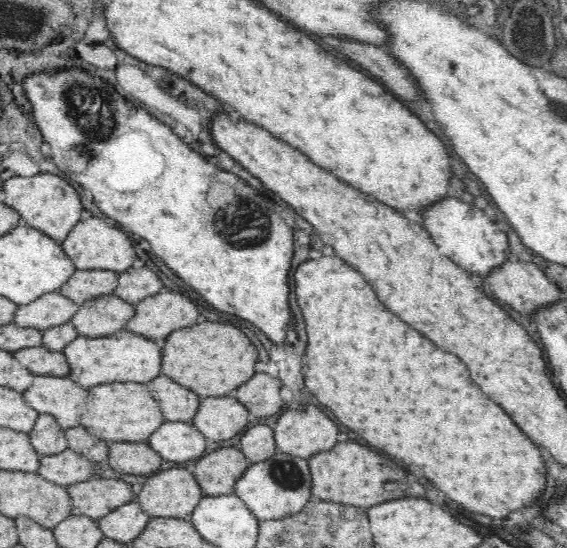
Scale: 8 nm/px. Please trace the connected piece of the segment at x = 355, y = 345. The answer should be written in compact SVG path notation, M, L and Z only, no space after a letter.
M336 255L310 259L296 269L294 289L308 331L308 371L303 375L306 387L342 425L366 439L370 447L408 465L424 467L426 479L472 513L502 519L544 493L546 469L538 447L514 425L502 407L482 393L456 355L438 349L416 329L380 307L380 299L376 299L376 293L358 271Z

